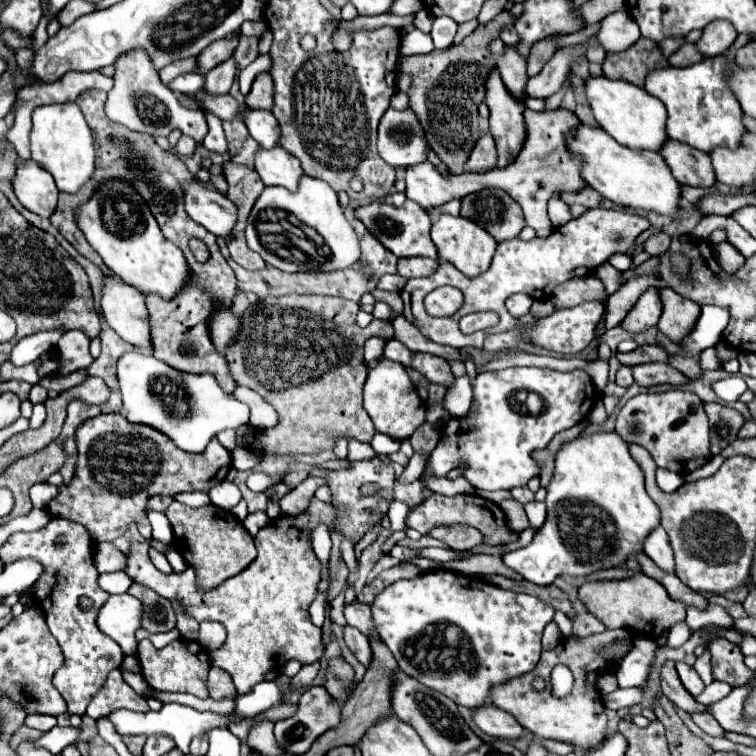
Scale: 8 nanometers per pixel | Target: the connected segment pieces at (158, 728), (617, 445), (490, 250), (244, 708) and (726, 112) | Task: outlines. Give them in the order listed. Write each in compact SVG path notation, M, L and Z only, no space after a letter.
M164 704L160 712L146 712L146 714L140 714L140 712L132 712L132 710L116 710L114 714L108 716L108 720L114 724L116 732L118 734L144 734L144 736L150 736L154 732L160 732L160 734L168 734L174 738L176 742L176 748L180 748L184 754L188 754L188 746L192 742L194 736L198 734L208 734L212 728L218 728L218 726L228 726L230 718L226 716L220 716L220 714L210 714L210 712L198 712L190 706L182 706L182 704Z
M598 432L592 436L574 438L556 452L556 468L548 486L546 496L548 518L544 526L534 534L534 540L522 548L504 554L506 566L514 568L518 574L526 576L526 580L550 586L556 576L588 576L602 568L622 566L626 558L634 556L634 552L642 550L642 542L654 526L660 524L658 506L644 490L644 472L640 464L632 458L628 444L616 432Z
M450 214L436 216L432 222L430 236L432 236L432 242L436 244L440 260L452 262L460 272L464 272L470 278L482 274L484 270L490 268L492 256L498 246L498 242L484 228L480 228L478 224L474 224L472 220L468 220L464 216L450 216Z
M260 682L250 692L240 694L236 698L236 714L232 720L252 718L258 712L262 712L274 704L280 704L280 702L282 702L280 688L274 682Z
M739 34L730 46L728 56L704 58L702 62L686 68L668 66L652 70L646 76L644 88L652 96L660 98L668 110L668 120L666 120L668 138L684 142L702 152L710 152L714 146L726 146L726 148L738 146L746 128L742 124L742 108L738 106L738 100L730 94L730 88L726 86L726 66L730 60L734 60L734 50L746 45L748 39L748 34Z

